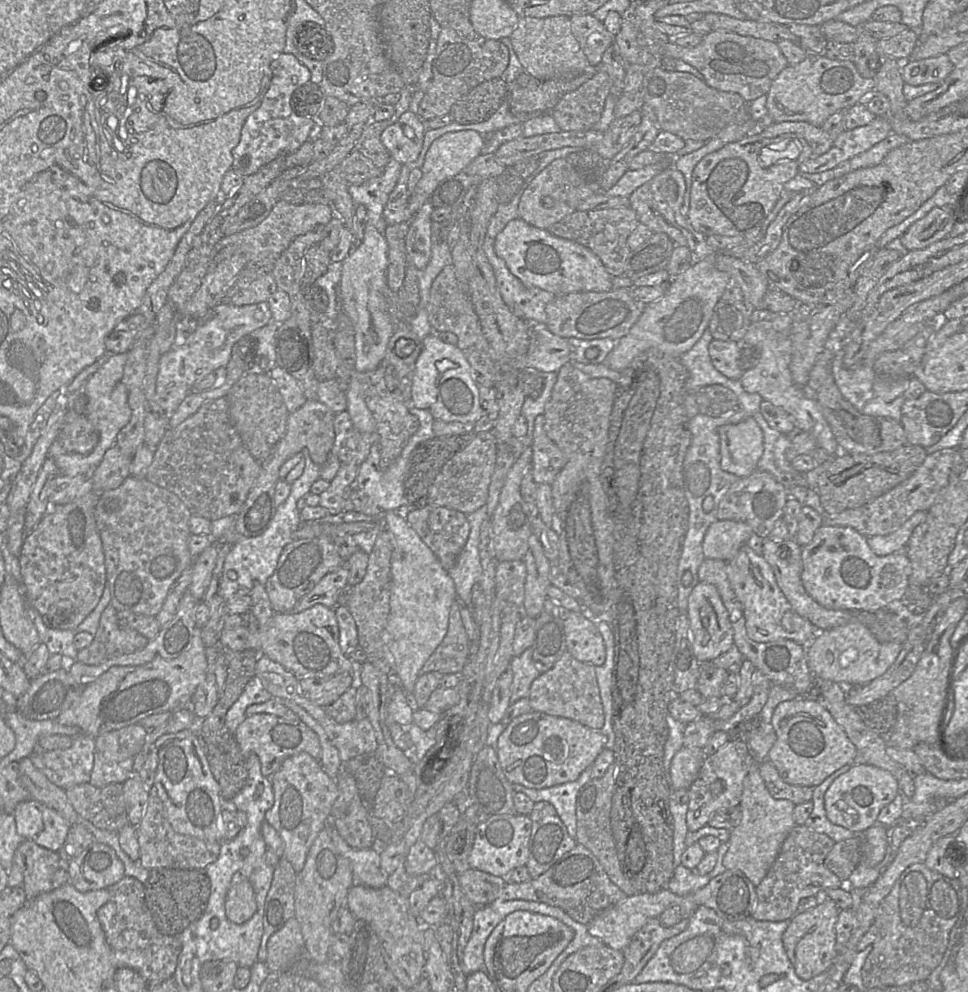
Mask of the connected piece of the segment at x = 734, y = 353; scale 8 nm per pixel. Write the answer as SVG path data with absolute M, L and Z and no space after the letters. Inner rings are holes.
M712 339L708 347L713 366L724 376L739 380L744 371L739 367L740 345L734 341Z

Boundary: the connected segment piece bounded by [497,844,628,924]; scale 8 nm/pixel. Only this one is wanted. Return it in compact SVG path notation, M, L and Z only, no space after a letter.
M577 844L540 876L522 883L507 881L497 892L497 899L522 899L560 907L582 924L588 924L600 912L627 896L610 880L597 857L581 844Z

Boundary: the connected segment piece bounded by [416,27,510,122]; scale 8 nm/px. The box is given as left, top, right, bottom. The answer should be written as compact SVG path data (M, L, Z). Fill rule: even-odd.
M442 27L432 62L431 85L424 94L416 114L424 122L449 114L451 107L474 87L485 81L501 78L509 61L509 50L501 41L483 37L468 40L454 29Z

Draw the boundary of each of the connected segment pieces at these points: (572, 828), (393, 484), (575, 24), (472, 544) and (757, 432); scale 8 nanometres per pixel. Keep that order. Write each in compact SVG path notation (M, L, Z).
M590 767L586 768L575 781L548 788L533 789L526 788L522 785L513 786L515 792L523 792L535 803L540 801L551 803L555 807L560 819L565 824L570 836L576 840L576 800L579 790L591 779Z
M409 405L409 410L419 420L417 431L409 438L408 442L402 449L400 455L392 462L387 469L380 468L380 446L378 442L374 442L366 460L358 467L355 486L363 491L367 498L367 504L362 508L362 512L366 515L382 515L386 511L401 511L410 509L410 504L404 494L404 478L408 469L408 463L414 449L421 442L433 438L433 421L432 414L425 410Z
M574 15L570 17L572 32L578 40L589 64L600 67L607 48L615 42L604 23L594 15Z
M486 504L466 515L470 525L470 533L465 546L457 557L455 565L448 571L454 581L457 597L468 607L471 605L472 587L479 582L483 573L479 542L480 528L487 516Z
M753 417L718 428L720 467L743 478L757 470L763 453L763 433Z

